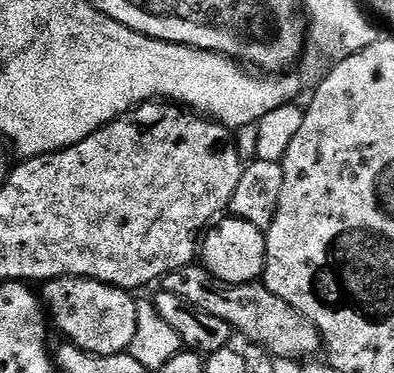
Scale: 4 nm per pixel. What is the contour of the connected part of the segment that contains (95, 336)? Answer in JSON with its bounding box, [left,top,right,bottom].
[43,277,136,357]

